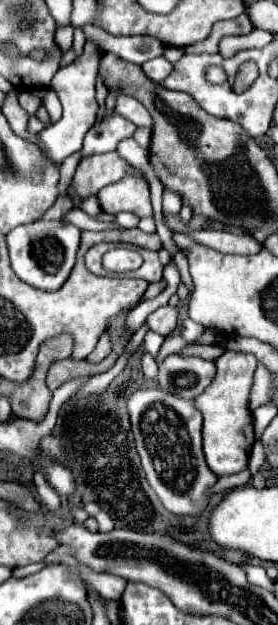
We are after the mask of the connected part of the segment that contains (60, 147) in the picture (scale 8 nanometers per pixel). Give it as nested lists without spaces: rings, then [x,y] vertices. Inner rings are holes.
[[[86,40],[82,56],[78,56],[72,64],[60,68],[54,74],[54,78],[50,82],[50,88],[58,94],[58,98],[62,102],[62,108],[64,108],[64,114],[62,114],[60,122],[50,124],[46,130],[42,130],[38,134],[40,142],[44,144],[44,160],[50,158],[52,164],[60,164],[66,156],[70,156],[70,154],[80,150],[80,140],[84,138],[86,130],[97,119],[96,72],[98,72],[100,58],[102,58],[100,46],[96,42],[92,42],[92,40]],[[82,126],[84,126],[84,130],[82,130]]]

